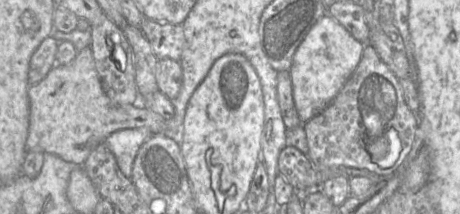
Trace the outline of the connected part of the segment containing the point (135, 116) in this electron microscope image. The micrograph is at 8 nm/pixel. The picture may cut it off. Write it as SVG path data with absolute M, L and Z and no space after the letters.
M91 46L78 51L75 59L66 65L55 64L47 76L28 88L29 129L26 150L54 154L64 161L84 165L91 152L113 132L122 129L147 128L152 135L167 129L167 120L145 107L113 102L102 88Z

